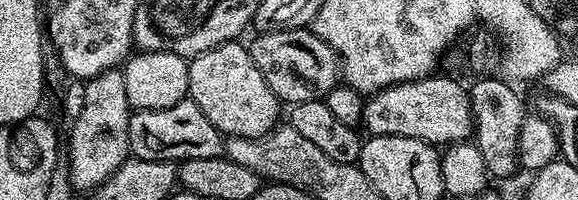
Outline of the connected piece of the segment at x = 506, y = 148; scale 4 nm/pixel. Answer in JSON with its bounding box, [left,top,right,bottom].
[468,75,527,178]

